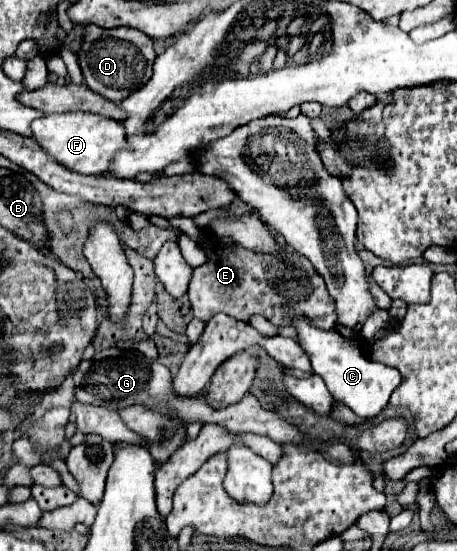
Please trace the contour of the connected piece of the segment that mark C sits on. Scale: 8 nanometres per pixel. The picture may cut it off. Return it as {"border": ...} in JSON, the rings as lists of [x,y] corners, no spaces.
{"border":[[[295,317],[293,327],[299,331],[299,343],[311,359],[313,373],[323,377],[335,401],[341,401],[353,413],[365,419],[373,419],[383,411],[383,407],[389,403],[391,393],[395,391],[395,387],[399,387],[399,381],[403,381],[403,375],[399,375],[399,371],[383,363],[369,361],[359,349],[349,347],[345,343],[345,337],[341,337],[337,331],[321,331],[313,327],[305,317]]]}

